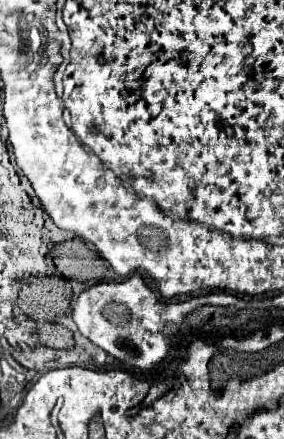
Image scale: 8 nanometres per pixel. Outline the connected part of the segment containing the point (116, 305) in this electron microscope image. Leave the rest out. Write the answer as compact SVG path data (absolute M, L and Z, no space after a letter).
M131 274L123 282L99 282L81 292L73 302L73 320L85 338L119 362L139 370L151 370L169 352L167 336L163 334L167 310L169 304L161 302L157 292L147 286L143 276Z

